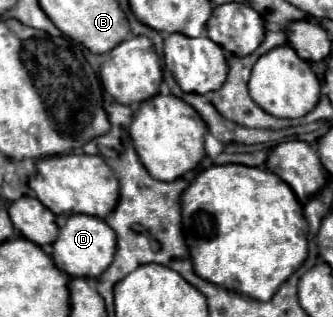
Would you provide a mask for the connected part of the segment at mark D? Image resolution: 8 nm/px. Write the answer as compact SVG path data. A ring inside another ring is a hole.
M69 216L65 226L59 232L59 238L53 244L53 262L57 268L69 276L77 278L95 278L99 276L111 262L117 250L115 232L95 216Z

